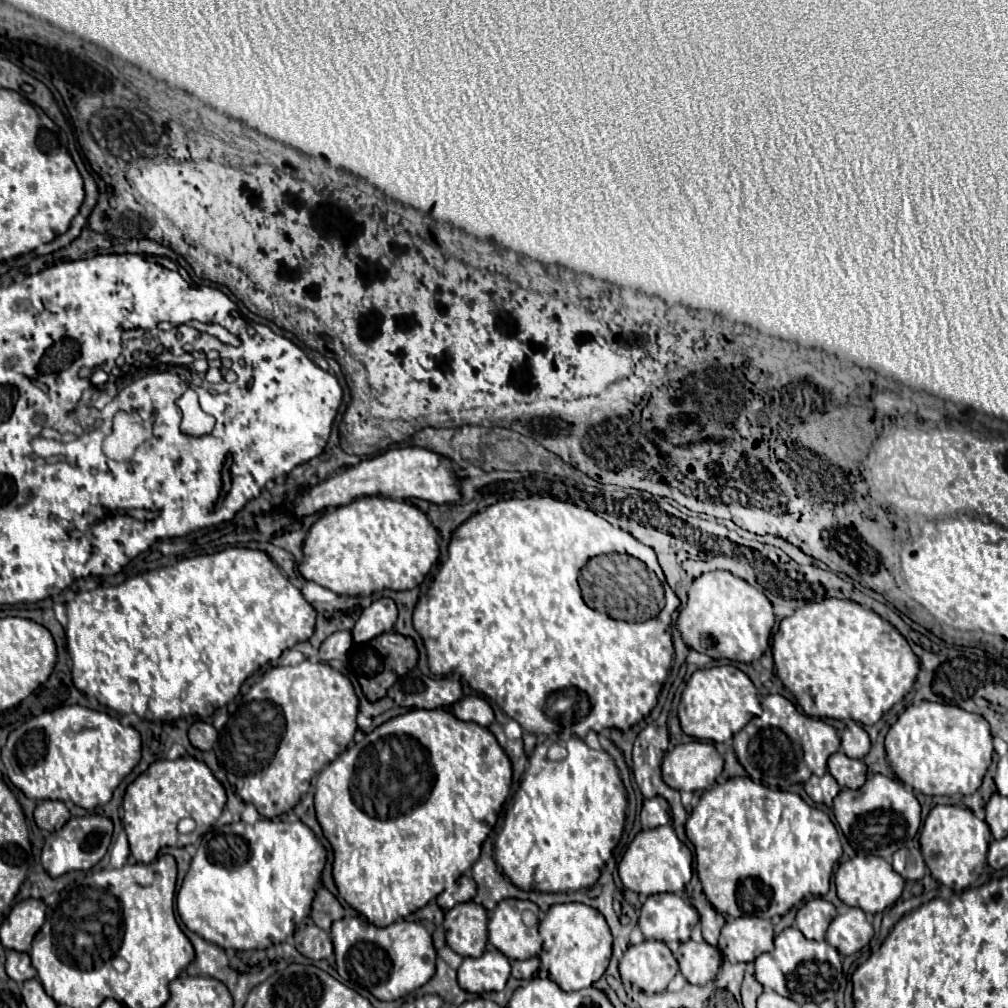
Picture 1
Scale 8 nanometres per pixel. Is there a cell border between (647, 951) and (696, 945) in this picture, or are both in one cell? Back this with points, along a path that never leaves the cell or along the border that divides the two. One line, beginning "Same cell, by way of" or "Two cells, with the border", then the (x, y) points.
Two cells, with the border (665, 942), (665, 944), (670, 948), (671, 952), (673, 953), (673, 956), (678, 961), (679, 971)

